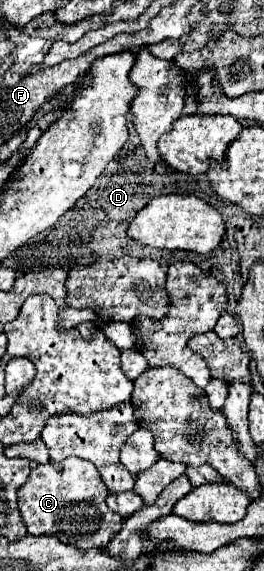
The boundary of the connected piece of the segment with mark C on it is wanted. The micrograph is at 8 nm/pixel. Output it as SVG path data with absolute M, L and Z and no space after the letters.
M79 457L33 467L27 483L17 491L19 511L31 535L55 535L59 541L75 543L81 549L107 547L111 535L121 527L121 517L105 503L107 495L99 471Z

